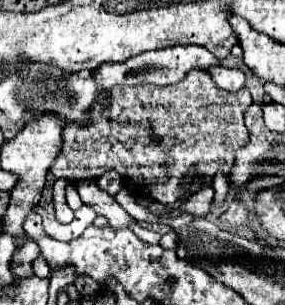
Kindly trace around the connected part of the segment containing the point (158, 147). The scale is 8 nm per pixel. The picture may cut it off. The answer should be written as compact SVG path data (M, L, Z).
M190 70L184 80L174 86L118 86L112 88L112 108L108 108L108 116L96 120L86 128L68 124L62 130L62 148L52 164L50 172L56 178L66 178L70 182L78 180L94 180L100 178L108 170L116 170L124 176L126 188L142 198L156 200L160 204L176 204L190 184L180 184L180 174L188 170L196 170L196 174L206 174L204 184L210 184L212 176L222 170L230 172L234 164L234 152L248 142L248 130L244 126L244 112L252 104L252 96L246 88L238 92L226 92L218 88L212 78L202 70Z

